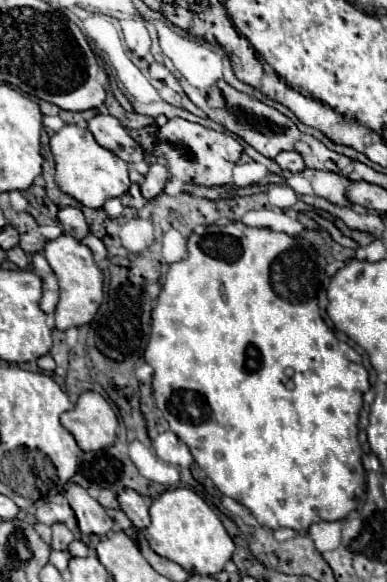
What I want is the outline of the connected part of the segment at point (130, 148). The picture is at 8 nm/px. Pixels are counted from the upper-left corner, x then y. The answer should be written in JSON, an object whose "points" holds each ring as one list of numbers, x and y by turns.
{"points":[[96,115,88,121,88,129,102,147,110,149,126,163,140,163,144,159,144,149,130,137,126,127,116,117]]}

